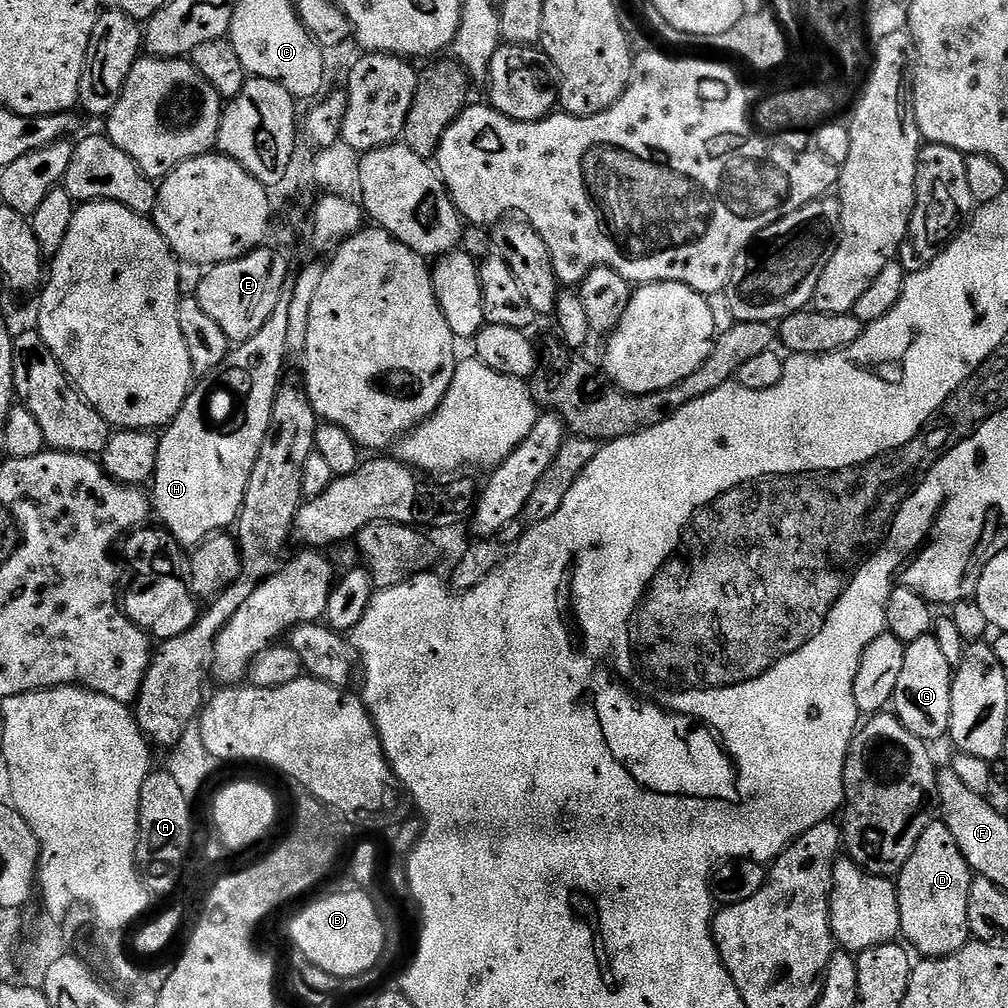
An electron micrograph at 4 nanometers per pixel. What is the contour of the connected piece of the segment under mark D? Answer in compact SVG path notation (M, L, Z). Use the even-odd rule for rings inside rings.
M942 822L929 824L914 846L914 854L910 854L906 866L902 866L899 876L894 880L900 936L908 939L907 943L913 949L916 947L921 957L949 956L969 943L968 903L973 879L972 867L966 858L962 858L962 850L958 850L954 834L950 834Z

